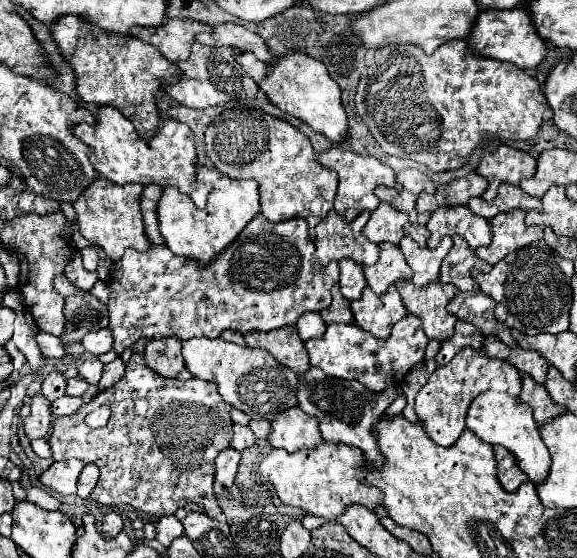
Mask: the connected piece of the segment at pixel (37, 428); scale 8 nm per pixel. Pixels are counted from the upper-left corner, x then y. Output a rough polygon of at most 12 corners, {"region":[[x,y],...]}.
{"region":[[32,396],[32,414],[24,420],[28,438],[46,438],[52,422],[50,400]]}

